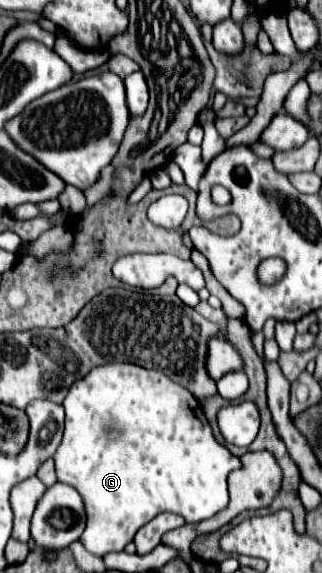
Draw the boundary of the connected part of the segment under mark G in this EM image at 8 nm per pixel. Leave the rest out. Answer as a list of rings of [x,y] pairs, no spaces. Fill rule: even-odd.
[[[132,363],[94,367],[70,387],[62,405],[66,409],[66,429],[54,453],[54,467],[58,481],[82,495],[86,529],[78,541],[90,553],[102,557],[110,551],[122,551],[136,531],[160,513],[176,513],[186,523],[200,523],[228,505],[226,479],[230,471],[240,467],[240,459],[216,443],[198,399],[164,373]]]

